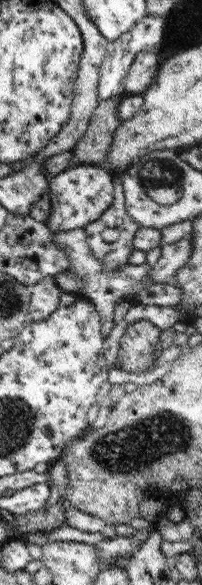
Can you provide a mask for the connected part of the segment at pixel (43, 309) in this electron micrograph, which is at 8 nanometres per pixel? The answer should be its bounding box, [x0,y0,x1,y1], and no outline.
[30,276,62,322]

